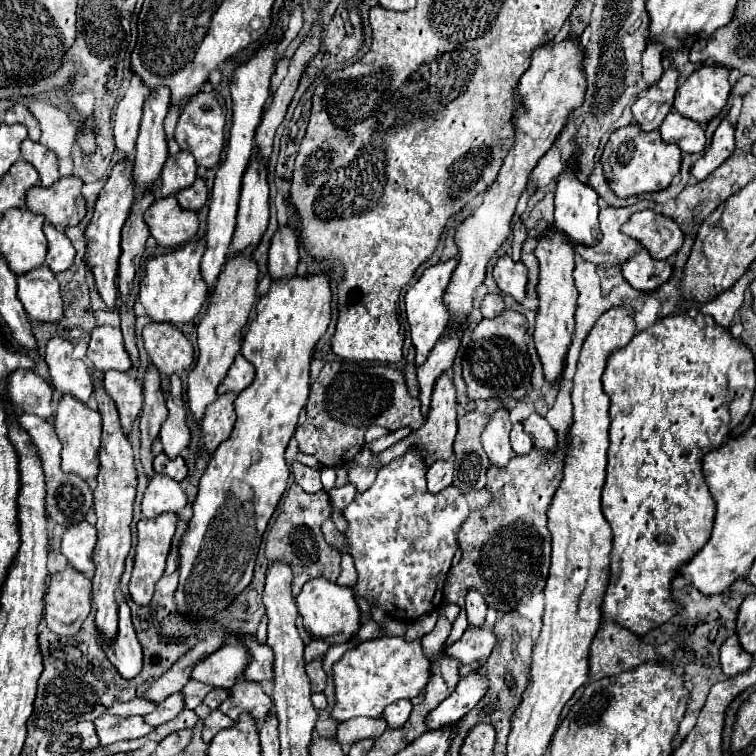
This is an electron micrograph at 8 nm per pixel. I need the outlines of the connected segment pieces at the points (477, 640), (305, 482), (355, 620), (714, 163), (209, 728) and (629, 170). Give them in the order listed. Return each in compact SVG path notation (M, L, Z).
M468 627L462 639L444 647L444 655L460 661L458 671L464 677L468 673L474 673L486 663L494 649L494 643L496 637L492 631L484 631L484 627Z
M294 461L292 465L294 471L294 481L306 491L306 493L316 493L320 491L320 471L318 469L310 469L298 461Z
M312 579L302 587L300 595L296 597L296 605L298 613L304 619L304 627L314 639L332 641L338 637L338 643L346 643L348 639L354 639L360 629L360 607L350 587L330 583L328 579Z
M728 117L722 119L718 125L710 147L704 151L704 155L694 163L690 175L694 181L706 179L716 167L720 167L734 151L734 125L728 121Z
M214 709L214 711L204 719L204 731L202 731L202 739L204 739L204 743L210 743L210 739L212 739L218 731L230 727L232 723L234 723L234 721L228 719L228 715L224 715L222 711Z
M630 123L622 129L616 129L602 153L602 167L604 167L604 175L612 187L612 191L626 199L632 195L640 195L640 193L652 193L652 191L662 191L664 187L668 187L674 179L674 175L680 173L680 163L682 163L682 153L676 147L676 143L664 143L662 137L654 131L652 135L646 135L644 139L644 131L636 125Z

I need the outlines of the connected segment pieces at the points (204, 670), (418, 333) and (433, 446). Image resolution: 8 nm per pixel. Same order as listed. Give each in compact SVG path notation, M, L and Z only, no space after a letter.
M226 643L212 655L204 657L194 669L192 679L210 683L212 687L228 689L236 679L242 679L242 671L248 665L248 651L240 643Z
M450 259L446 263L438 263L434 267L424 269L424 275L410 287L410 291L406 291L404 295L404 303L406 303L406 319L410 325L410 335L412 335L412 343L416 347L416 365L420 367L426 357L430 355L432 347L436 345L436 341L440 339L440 335L446 331L448 327L448 309L442 303L442 295L446 285L450 283L452 271L456 269L456 259Z
M442 375L438 381L436 381L436 387L434 387L434 393L432 393L432 403L430 403L430 415L428 419L424 421L424 425L418 429L418 431L412 431L406 439L398 441L396 445L388 447L386 451L382 451L380 455L374 455L370 453L366 447L360 451L360 455L354 457L354 461L362 467L380 467L380 465L386 465L390 463L392 459L404 455L408 449L416 447L418 451L422 451L422 455L426 457L424 463L428 463L428 467L438 461L438 459L450 459L452 457L452 443L454 443L454 437L456 437L456 389L454 389L454 383L450 377Z

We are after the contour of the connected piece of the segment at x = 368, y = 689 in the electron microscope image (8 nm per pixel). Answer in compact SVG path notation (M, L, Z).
M382 637L374 641L364 641L344 653L334 665L332 665L332 677L334 677L334 695L336 703L332 707L332 717L336 721L348 721L352 717L380 717L384 707L398 699L414 699L420 691L424 691L428 679L430 679L430 663L422 653L420 641L408 643L404 637Z

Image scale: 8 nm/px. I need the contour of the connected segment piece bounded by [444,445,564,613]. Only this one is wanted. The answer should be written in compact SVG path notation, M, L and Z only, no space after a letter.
M564 445L552 453L530 451L528 455L514 457L506 467L490 467L486 473L486 489L492 495L492 503L480 511L472 511L458 535L458 547L462 559L456 567L450 569L444 585L444 597L450 603L456 603L464 609L464 597L468 589L478 589L486 603L496 611L514 611L518 605L524 605L534 593L542 591L550 567L550 531L546 527L546 511L552 503L552 495L560 485L560 475L564 467Z

